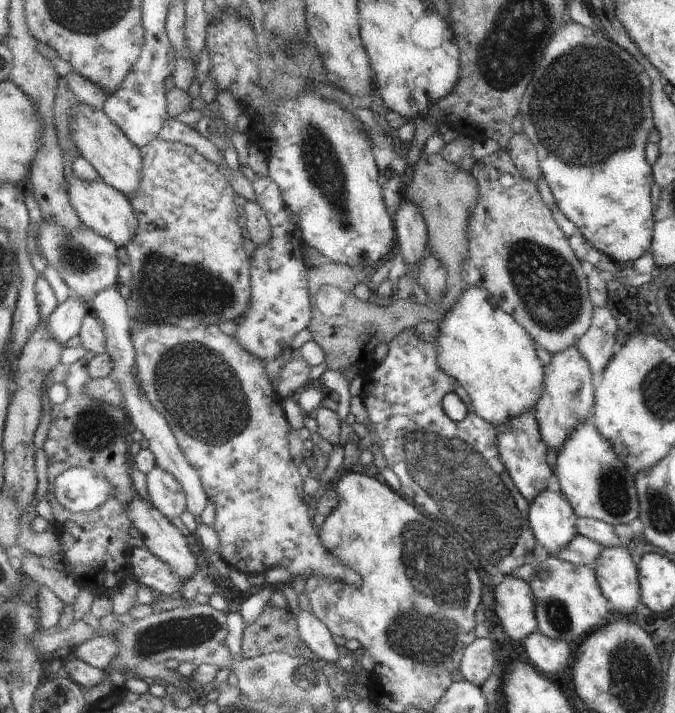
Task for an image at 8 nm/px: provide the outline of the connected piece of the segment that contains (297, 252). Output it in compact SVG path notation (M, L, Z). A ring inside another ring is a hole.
M254 175L252 183L254 194L261 208L267 213L269 222L271 222L271 242L267 246L256 246L251 257L251 310L245 316L241 316L236 321L237 328L233 336L247 352L255 354L259 360L264 363L274 358L283 358L285 361L292 352L291 340L295 336L299 336L303 330L308 329L312 319L313 299L310 296L310 268L305 264L305 256L303 252L307 247L307 243L303 240L303 234L299 230L299 226L291 220L291 216L286 212L287 204L283 197L282 189L279 184L269 176Z

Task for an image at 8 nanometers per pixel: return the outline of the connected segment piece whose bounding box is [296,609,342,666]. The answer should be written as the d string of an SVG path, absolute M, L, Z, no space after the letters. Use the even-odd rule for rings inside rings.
M299 610L296 615L300 636L305 641L311 652L319 656L319 661L327 664L335 664L342 655L337 652L338 644L331 631L313 612Z

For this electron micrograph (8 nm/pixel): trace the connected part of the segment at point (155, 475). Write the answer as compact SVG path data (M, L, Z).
M155 467L146 475L149 500L167 517L175 518L187 511L187 499L181 482L167 470Z

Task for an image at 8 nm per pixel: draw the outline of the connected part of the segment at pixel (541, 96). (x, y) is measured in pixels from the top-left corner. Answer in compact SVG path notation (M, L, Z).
M567 19L562 27L559 27L557 34L547 44L547 52L542 56L539 66L534 71L534 79L527 87L527 96L523 97L523 112L520 112L522 117L523 131L530 138L531 142L535 144L540 158L541 170L543 176L552 195L555 199L555 205L561 209L561 212L570 218L577 228L582 232L587 240L590 240L601 252L610 255L617 262L628 262L631 264L633 260L641 258L643 254L650 252L652 243L654 242L654 228L655 217L653 202L651 202L651 194L653 194L654 184L654 167L651 168L649 161L647 161L647 142L651 136L651 130L655 128L654 109L651 108L652 96L652 82L647 71L627 50L623 50L619 44L608 37L606 33L601 30L599 25L596 29L591 30L587 26L575 23L575 21Z

